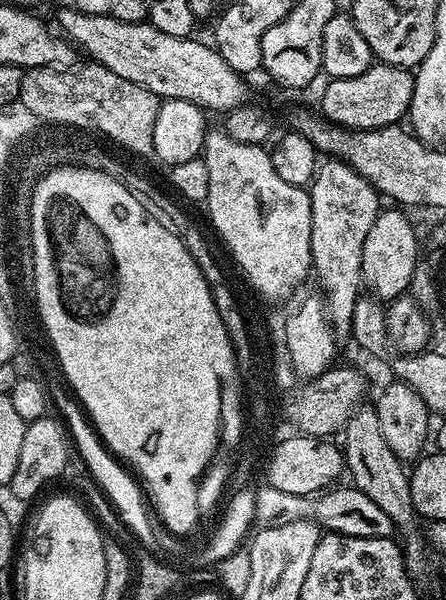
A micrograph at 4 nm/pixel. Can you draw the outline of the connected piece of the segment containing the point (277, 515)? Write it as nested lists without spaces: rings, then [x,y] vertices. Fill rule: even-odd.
[[[268,484],[262,485],[256,493],[255,521],[260,528],[278,527],[279,524],[294,523],[295,520],[307,519],[316,522],[330,533],[355,536],[356,538],[381,539],[394,535],[393,521],[379,504],[373,503],[363,492],[354,486],[328,489],[317,497],[312,495],[282,492]]]

